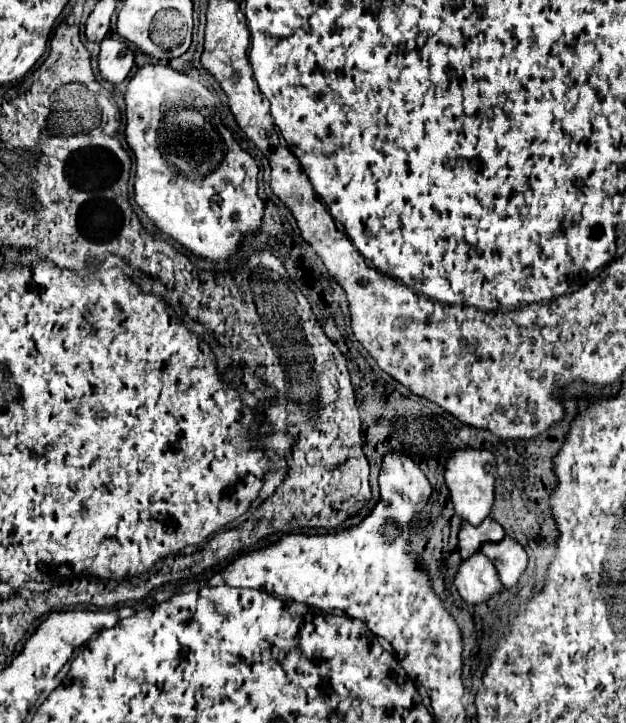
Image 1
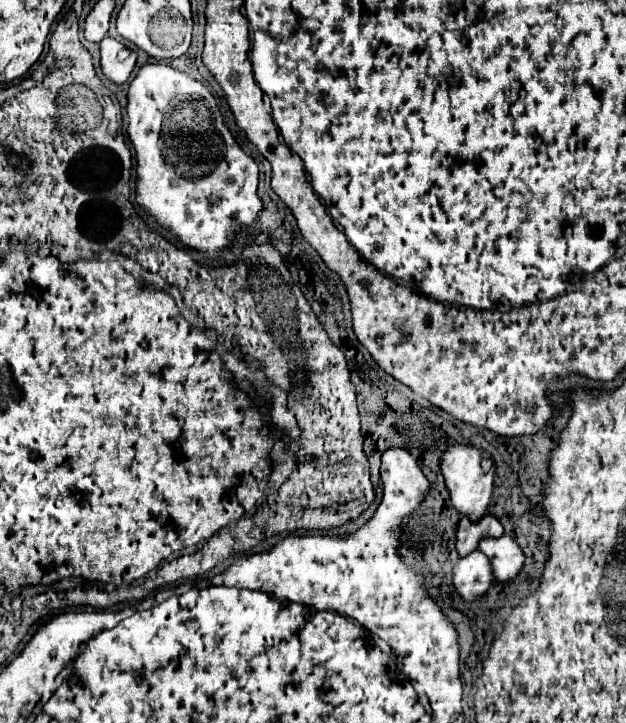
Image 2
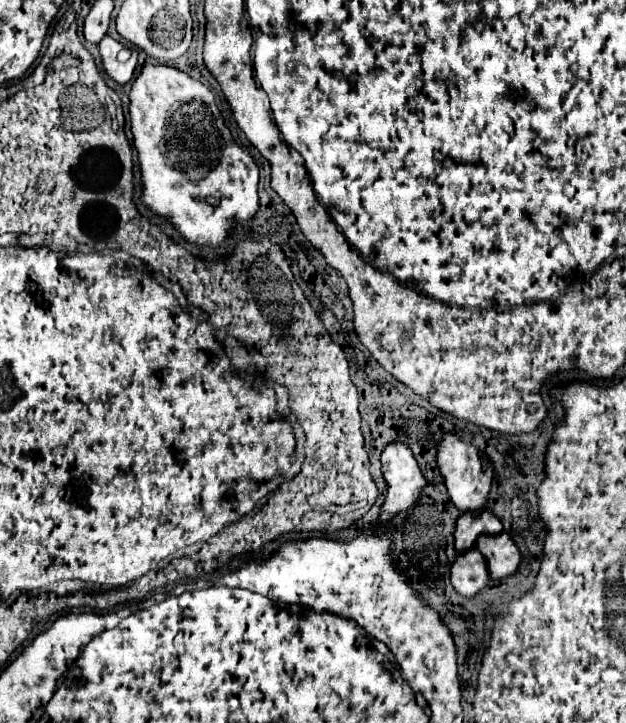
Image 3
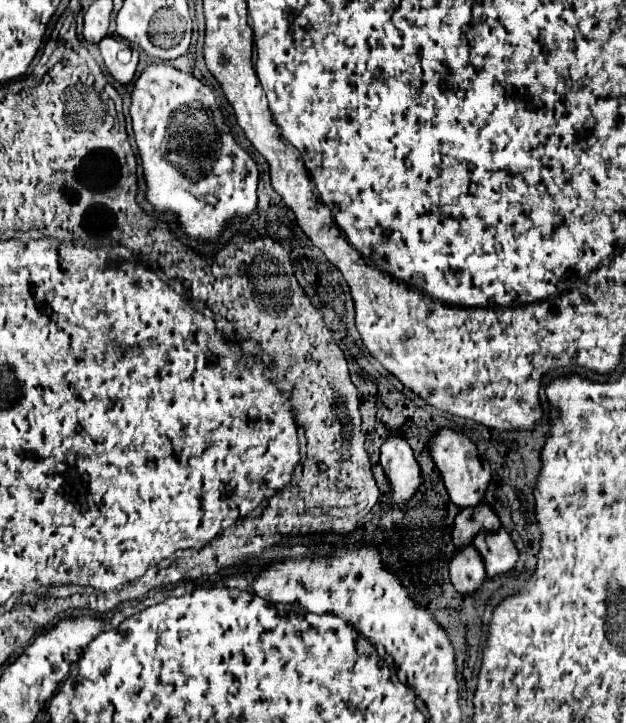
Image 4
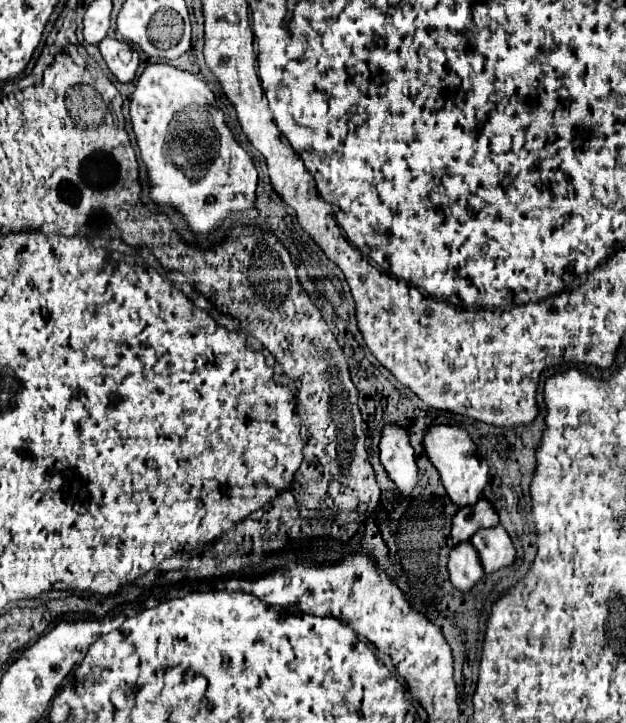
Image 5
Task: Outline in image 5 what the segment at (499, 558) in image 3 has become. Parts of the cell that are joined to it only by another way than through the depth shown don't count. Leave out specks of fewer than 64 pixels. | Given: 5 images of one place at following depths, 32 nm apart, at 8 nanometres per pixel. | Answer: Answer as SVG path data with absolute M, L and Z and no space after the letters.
M502 524L494 528L482 528L470 538L472 546L476 548L484 572L494 572L502 566L508 566L514 562L516 552L512 546L512 540Z

